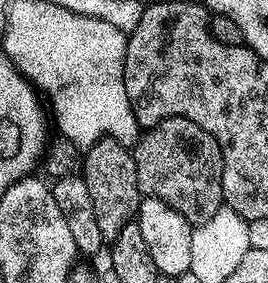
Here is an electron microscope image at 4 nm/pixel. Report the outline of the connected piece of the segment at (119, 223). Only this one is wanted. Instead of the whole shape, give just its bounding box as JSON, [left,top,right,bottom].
[80,137,143,243]

